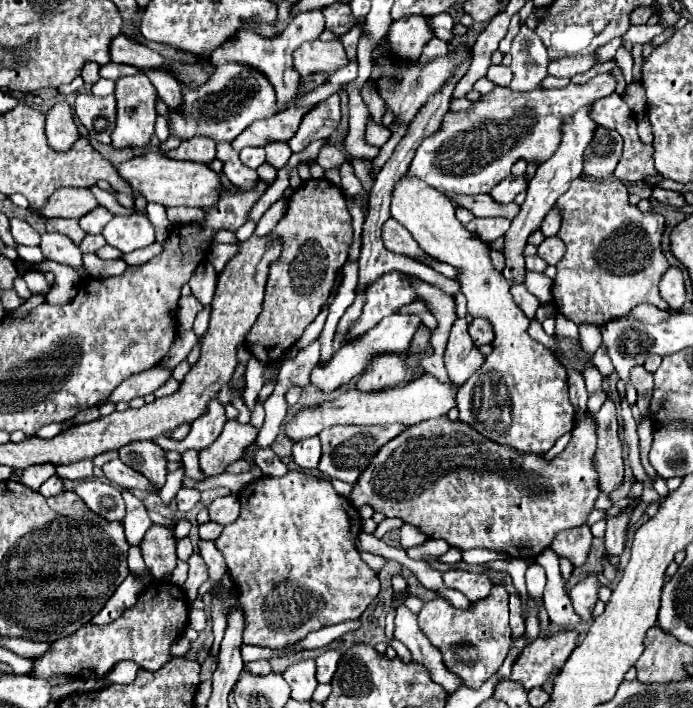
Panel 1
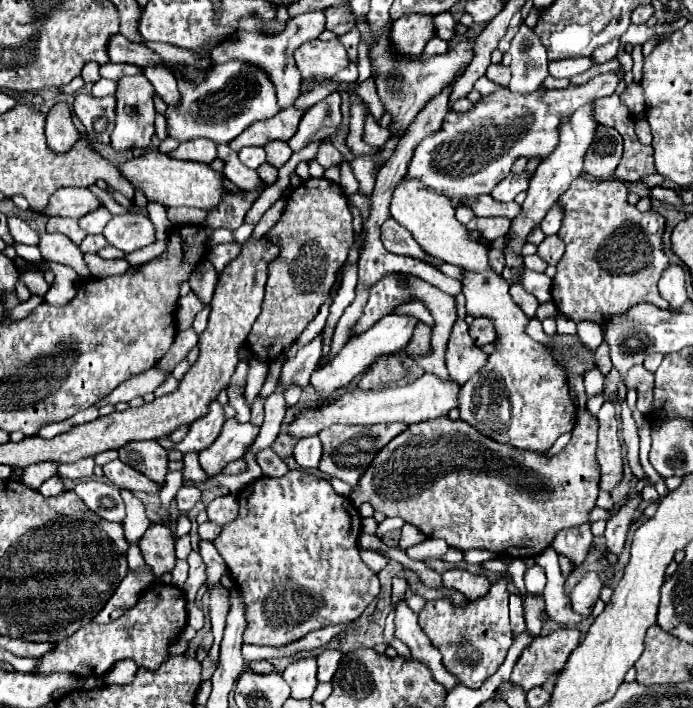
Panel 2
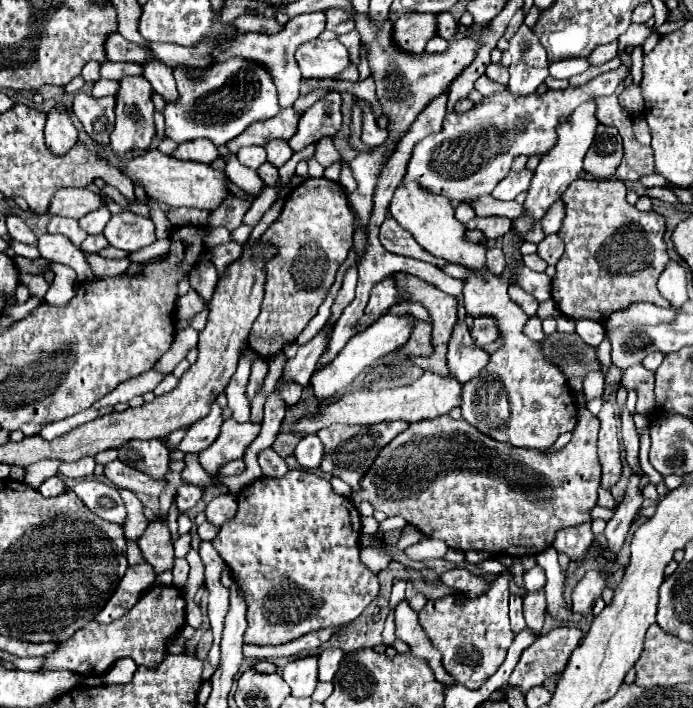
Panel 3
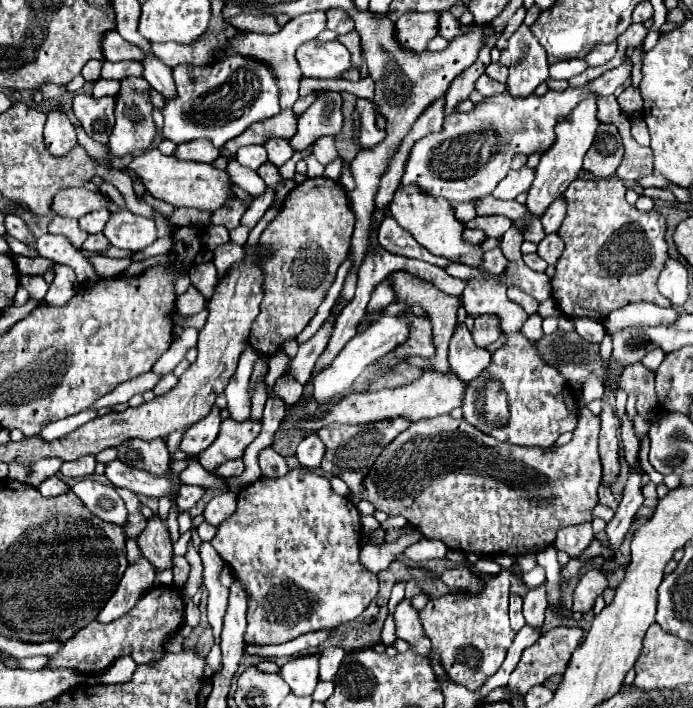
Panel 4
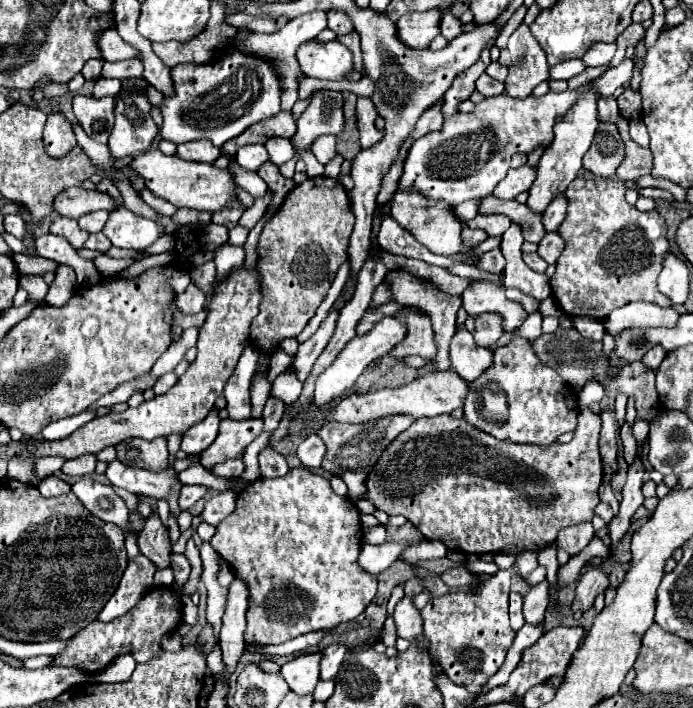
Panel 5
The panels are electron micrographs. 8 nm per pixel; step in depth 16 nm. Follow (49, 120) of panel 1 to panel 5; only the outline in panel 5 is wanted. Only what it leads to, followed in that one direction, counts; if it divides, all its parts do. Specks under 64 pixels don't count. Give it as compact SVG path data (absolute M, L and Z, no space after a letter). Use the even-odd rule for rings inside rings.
M52 112L48 116L46 128L44 128L44 146L50 156L60 158L68 154L76 146L76 136L72 124L66 120L64 114Z

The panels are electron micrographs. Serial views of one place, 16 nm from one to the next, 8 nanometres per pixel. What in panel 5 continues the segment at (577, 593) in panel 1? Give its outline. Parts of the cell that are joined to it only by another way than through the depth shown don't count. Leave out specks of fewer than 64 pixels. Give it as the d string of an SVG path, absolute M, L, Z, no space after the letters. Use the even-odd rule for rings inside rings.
M600 568L588 570L580 578L580 582L576 586L576 592L574 592L574 610L586 612L594 604L596 596L600 592L604 592L606 588L608 588L608 574L604 570L600 570Z

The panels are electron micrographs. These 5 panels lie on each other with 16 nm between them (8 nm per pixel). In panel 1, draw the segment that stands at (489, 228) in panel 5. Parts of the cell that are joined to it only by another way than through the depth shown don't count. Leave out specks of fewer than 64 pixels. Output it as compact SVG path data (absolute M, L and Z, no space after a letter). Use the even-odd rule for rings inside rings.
M474 218L466 224L466 228L474 234L480 236L480 240L484 240L486 244L494 242L496 238L502 238L504 232L508 230L510 220L508 218Z

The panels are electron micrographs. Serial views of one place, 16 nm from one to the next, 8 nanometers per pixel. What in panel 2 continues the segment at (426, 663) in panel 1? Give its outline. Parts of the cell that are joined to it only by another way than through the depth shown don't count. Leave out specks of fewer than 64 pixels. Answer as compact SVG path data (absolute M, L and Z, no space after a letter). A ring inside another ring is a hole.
M400 602L396 606L396 632L394 636L398 640L402 640L410 652L412 652L412 658L426 664L432 672L432 678L442 684L446 690L454 690L460 682L456 682L456 676L452 676L444 664L442 664L442 656L440 656L440 650L436 650L428 636L422 632L422 628L418 626L418 614L414 614L406 602Z

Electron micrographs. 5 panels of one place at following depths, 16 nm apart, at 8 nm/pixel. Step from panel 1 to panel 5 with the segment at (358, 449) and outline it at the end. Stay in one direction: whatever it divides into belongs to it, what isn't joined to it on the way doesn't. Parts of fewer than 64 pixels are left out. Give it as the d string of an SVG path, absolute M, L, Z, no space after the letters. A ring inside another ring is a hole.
M392 416L392 420L374 420L374 424L340 424L332 422L318 430L318 436L326 444L326 456L322 460L322 470L340 476L348 486L348 498L356 498L364 494L364 480L368 472L374 468L376 460L380 458L382 450L400 434L404 432L414 420L408 416Z

